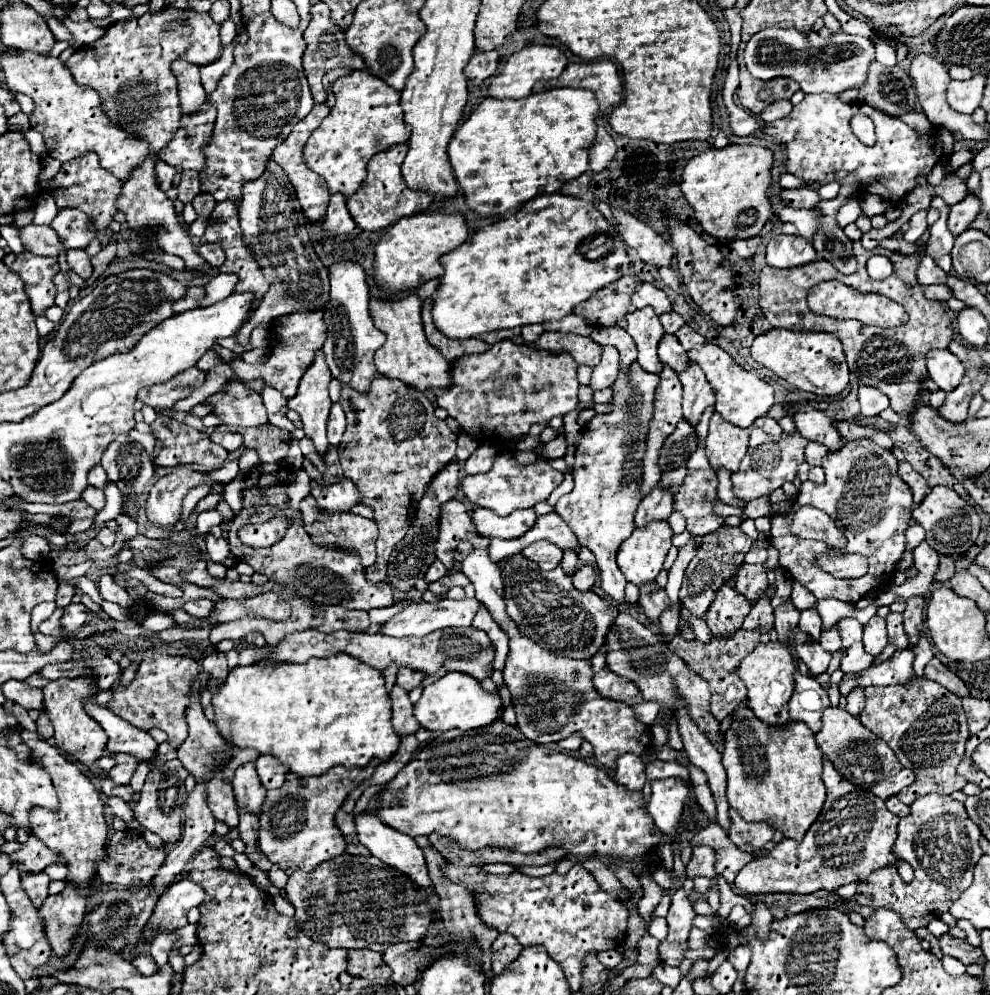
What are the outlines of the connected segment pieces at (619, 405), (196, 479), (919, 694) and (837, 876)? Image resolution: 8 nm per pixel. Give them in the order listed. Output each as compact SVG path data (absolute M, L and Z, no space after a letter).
M632 362L628 372L620 372L612 384L610 412L596 414L580 432L582 438L574 454L574 490L562 496L556 512L576 534L578 544L586 546L598 562L600 586L616 602L624 602L626 578L616 564L618 546L634 530L634 512L642 500L640 478L644 472L648 424L654 412L654 392L660 384L660 374L652 374Z
M176 466L170 474L158 478L146 500L148 520L158 526L174 526L180 520L184 496L204 480L210 480L210 474L188 466Z
M916 678L908 686L868 686L864 688L866 708L860 714L860 722L880 736L898 756L904 768L916 774L912 786L906 786L896 798L902 804L910 804L926 794L952 794L966 786L966 778L956 772L964 756L964 744L970 736L962 700L944 686L926 678Z
M826 758L822 780L826 784L828 796L820 816L804 834L804 840L798 842L792 838L784 838L776 844L774 850L770 850L768 856L758 856L750 864L746 864L734 880L734 886L740 894L810 894L820 888L838 890L844 884L866 880L872 870L888 864L898 868L898 874L904 882L910 882L914 878L912 866L896 858L896 854L892 852L894 842L898 838L896 826L900 818L888 812L884 800L874 800L870 792L858 790L856 786L846 782Z

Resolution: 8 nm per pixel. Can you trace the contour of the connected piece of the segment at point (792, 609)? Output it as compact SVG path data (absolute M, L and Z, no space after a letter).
M786 598L786 602L774 610L774 628L778 632L778 640L784 642L786 646L790 646L788 630L798 624L798 618L800 618L800 612L796 610L796 606L792 606L792 598Z

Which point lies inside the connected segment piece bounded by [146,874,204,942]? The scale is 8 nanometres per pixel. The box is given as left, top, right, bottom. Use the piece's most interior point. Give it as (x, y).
(171, 911)

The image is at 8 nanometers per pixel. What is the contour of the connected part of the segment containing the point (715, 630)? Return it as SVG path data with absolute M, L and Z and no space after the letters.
M724 586L714 594L714 600L704 616L708 628L716 636L728 636L742 626L742 620L748 616L752 606L744 600L742 594Z

